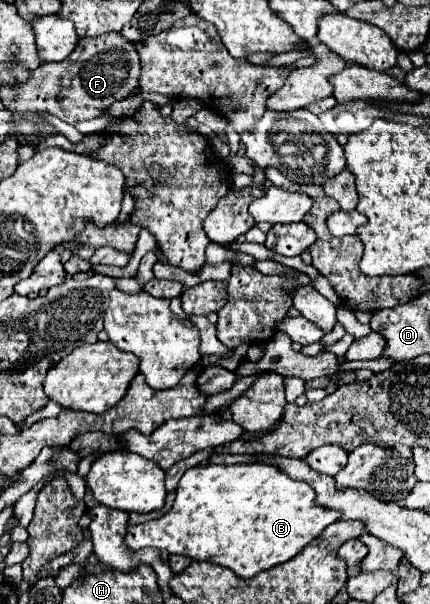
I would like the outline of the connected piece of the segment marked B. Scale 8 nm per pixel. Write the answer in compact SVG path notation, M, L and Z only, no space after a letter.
M247 463L247 465L207 465L193 467L181 477L177 487L177 497L169 513L159 519L133 525L125 537L125 543L137 551L145 547L155 547L167 553L177 553L191 557L193 561L209 561L231 569L237 577L249 579L261 571L281 565L293 559L305 545L317 539L325 527L339 521L343 513L333 509L323 509L315 505L315 491L307 483L299 483L287 477L281 469L267 463Z

